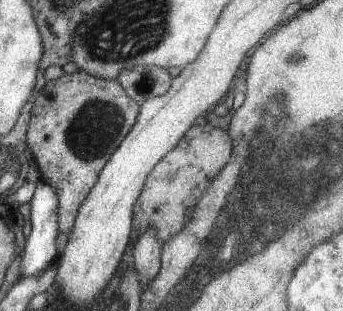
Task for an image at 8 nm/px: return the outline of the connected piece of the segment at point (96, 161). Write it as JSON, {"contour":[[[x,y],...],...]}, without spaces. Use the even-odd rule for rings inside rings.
{"contour":[[[78,71],[73,74],[62,74],[56,80],[46,80],[42,89],[37,92],[29,113],[26,132],[26,143],[31,151],[31,159],[39,169],[39,177],[51,185],[57,202],[57,250],[62,252],[70,230],[77,217],[78,208],[97,183],[102,168],[108,163],[110,156],[117,151],[122,140],[128,135],[130,128],[137,120],[139,104],[126,95],[124,86],[116,79],[98,79]]]}

